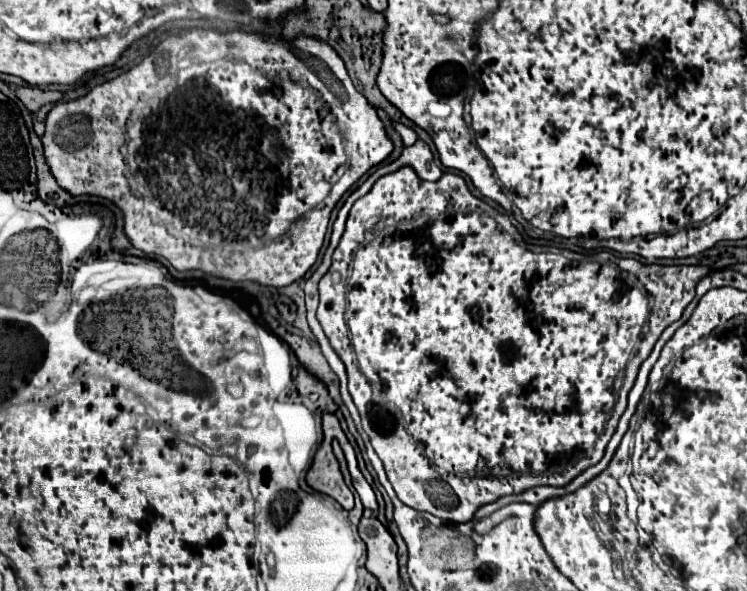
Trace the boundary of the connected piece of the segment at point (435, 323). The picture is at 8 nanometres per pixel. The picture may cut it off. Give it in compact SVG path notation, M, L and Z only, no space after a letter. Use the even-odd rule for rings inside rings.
M400 168L394 174L382 176L370 194L362 196L354 202L350 216L346 220L346 230L342 240L332 256L332 266L318 284L319 305L316 312L318 322L324 328L332 348L342 358L348 374L348 392L360 412L362 428L370 438L370 444L378 458L384 464L386 476L398 496L400 502L408 504L410 508L430 512L446 522L468 522L472 520L474 512L488 502L494 502L506 494L520 494L534 486L566 486L580 470L596 464L596 458L602 458L604 448L608 442L598 442L604 436L606 422L616 404L616 394L622 384L622 376L630 356L634 354L636 346L640 344L642 352L652 352L658 336L666 326L676 322L684 308L694 298L694 288L700 278L712 274L712 270L704 266L660 266L650 264L644 266L632 258L616 258L614 262L596 262L596 256L586 256L570 250L554 252L530 252L518 246L510 234L502 232L500 226L494 222L498 212L484 200L474 198L464 182L462 176L446 172L438 182L424 182L412 172L410 168ZM344 278L348 284L344 286Z

